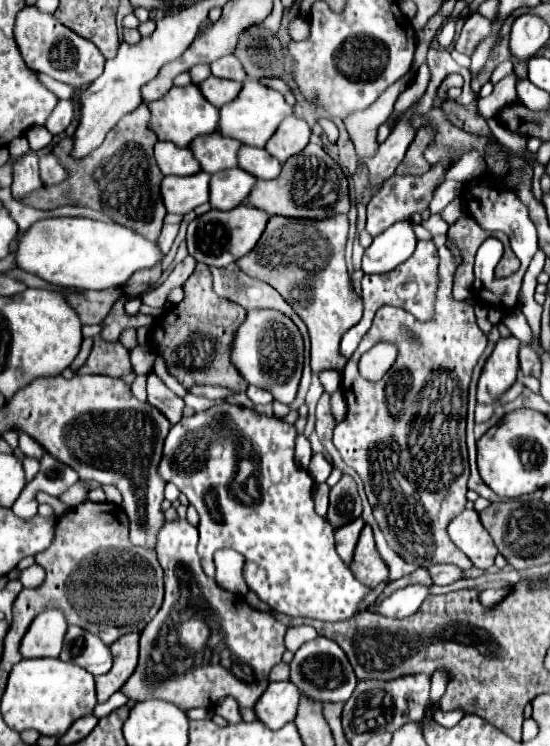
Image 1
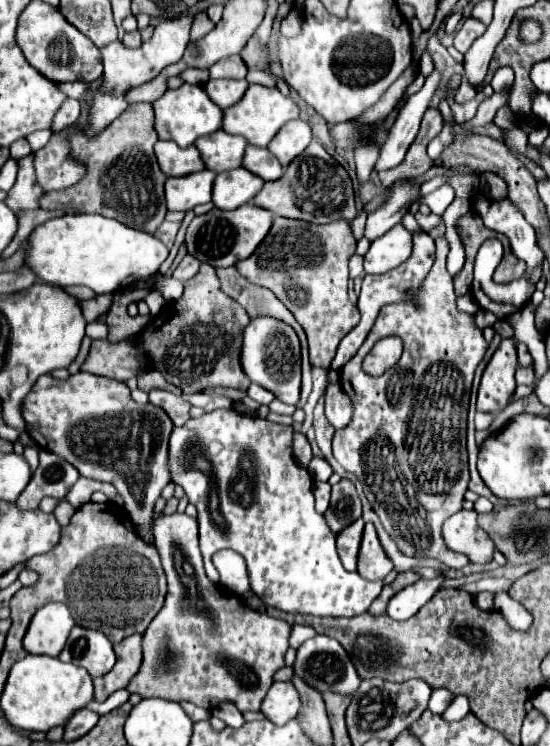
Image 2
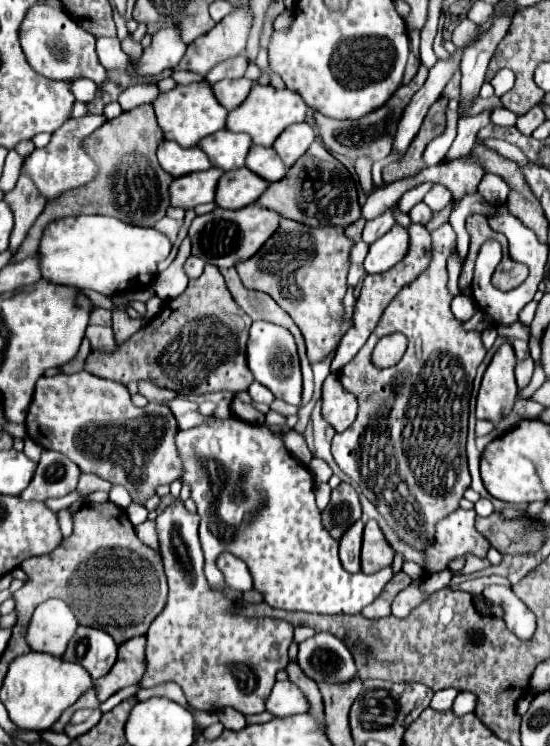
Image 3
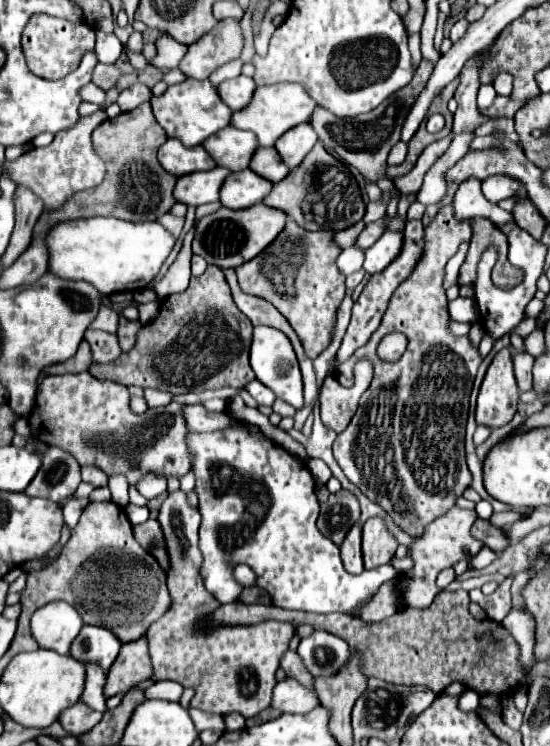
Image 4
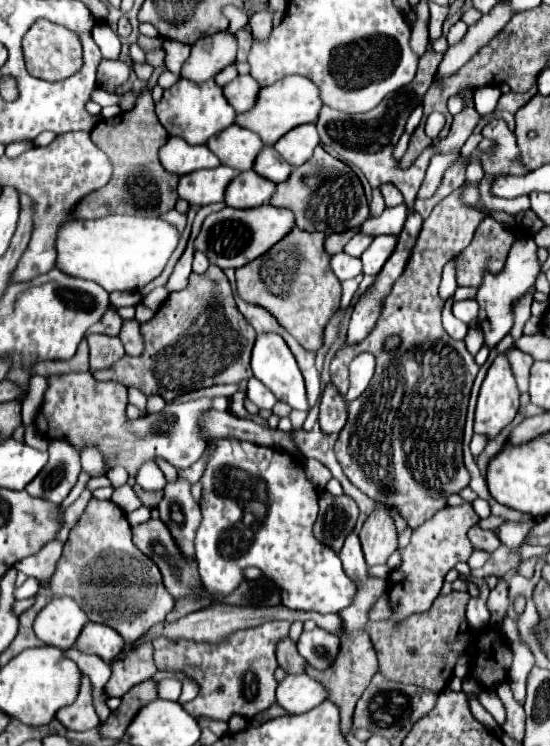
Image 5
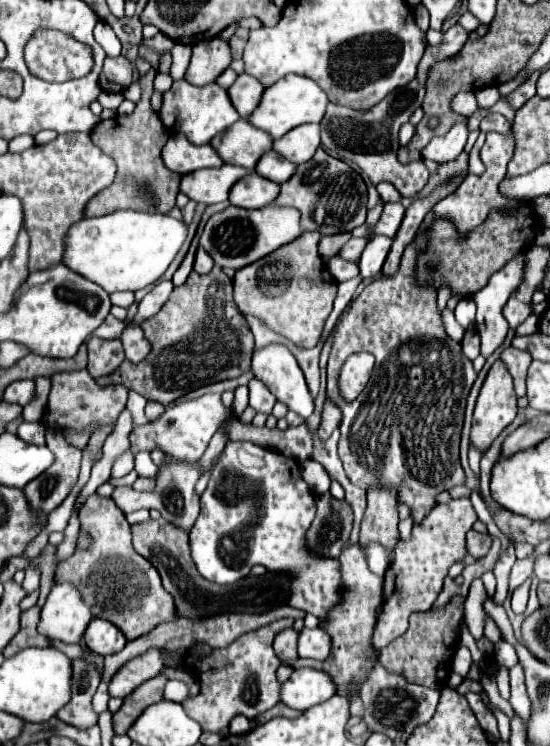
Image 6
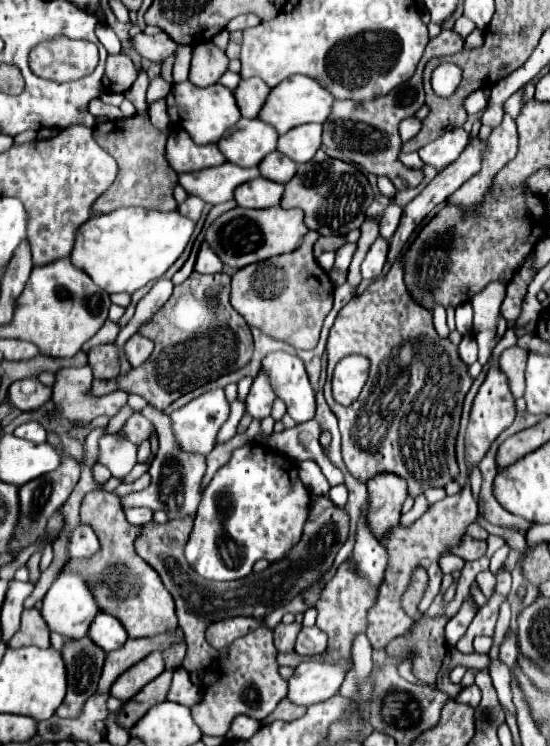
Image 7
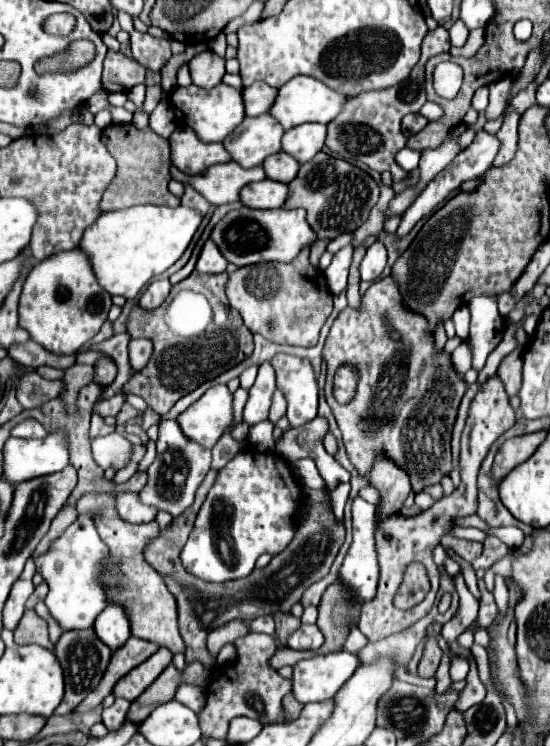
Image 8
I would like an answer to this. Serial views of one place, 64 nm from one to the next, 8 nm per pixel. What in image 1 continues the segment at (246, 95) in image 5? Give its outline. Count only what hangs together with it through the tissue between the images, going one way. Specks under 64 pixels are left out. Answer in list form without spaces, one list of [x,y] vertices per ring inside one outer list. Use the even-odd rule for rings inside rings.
[[[210,76],[208,80],[204,80],[198,86],[204,92],[204,96],[208,98],[208,102],[216,104],[216,108],[222,108],[224,104],[232,102],[242,90],[242,82],[224,80],[224,78],[216,78],[216,76]]]

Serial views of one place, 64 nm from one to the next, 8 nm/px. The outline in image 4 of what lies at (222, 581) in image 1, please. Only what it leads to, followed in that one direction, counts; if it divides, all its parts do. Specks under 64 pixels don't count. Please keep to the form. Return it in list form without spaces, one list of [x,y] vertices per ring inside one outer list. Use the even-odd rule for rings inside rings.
[[[244,564],[234,568],[234,576],[236,576],[236,580],[238,580],[242,586],[252,586],[252,584],[256,582],[256,574],[252,572],[250,566],[244,566]]]

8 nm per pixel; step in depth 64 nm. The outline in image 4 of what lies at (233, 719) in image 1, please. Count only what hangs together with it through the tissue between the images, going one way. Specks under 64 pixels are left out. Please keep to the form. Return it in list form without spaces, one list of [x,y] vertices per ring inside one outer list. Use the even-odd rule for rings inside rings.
[[[234,712],[232,716],[224,716],[224,722],[226,722],[226,730],[242,730],[242,728],[246,728],[246,718],[240,716],[238,712]]]

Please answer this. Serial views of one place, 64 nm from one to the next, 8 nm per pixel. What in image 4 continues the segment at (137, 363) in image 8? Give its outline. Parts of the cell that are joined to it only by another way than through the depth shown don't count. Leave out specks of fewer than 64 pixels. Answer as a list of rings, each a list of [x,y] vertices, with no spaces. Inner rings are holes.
[[[120,316],[120,326],[118,326],[118,340],[120,340],[120,348],[124,352],[130,352],[136,346],[136,334],[140,330],[140,322],[138,320],[126,320],[124,316]]]

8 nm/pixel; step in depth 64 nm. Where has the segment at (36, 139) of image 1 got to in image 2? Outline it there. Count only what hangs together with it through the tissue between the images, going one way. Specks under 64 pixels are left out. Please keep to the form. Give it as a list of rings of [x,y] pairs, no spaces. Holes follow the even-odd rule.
[[[38,130],[38,132],[32,132],[30,136],[28,136],[28,142],[30,142],[30,146],[32,146],[32,150],[36,152],[36,150],[40,150],[42,146],[46,146],[48,144],[48,140],[50,140],[50,130]]]

